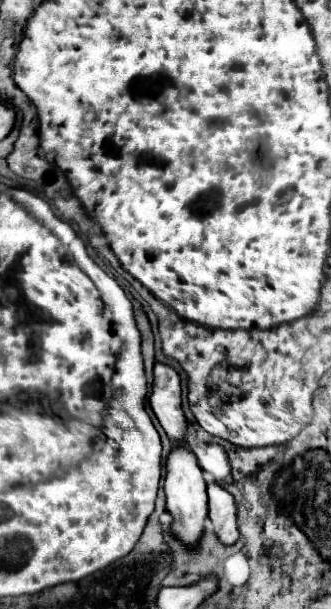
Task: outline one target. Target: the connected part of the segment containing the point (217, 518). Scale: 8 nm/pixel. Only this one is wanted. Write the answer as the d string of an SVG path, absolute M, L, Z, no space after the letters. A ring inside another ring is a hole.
M217 482L207 484L209 494L209 518L213 522L213 530L223 544L233 544L239 538L235 514L237 506L233 496Z

